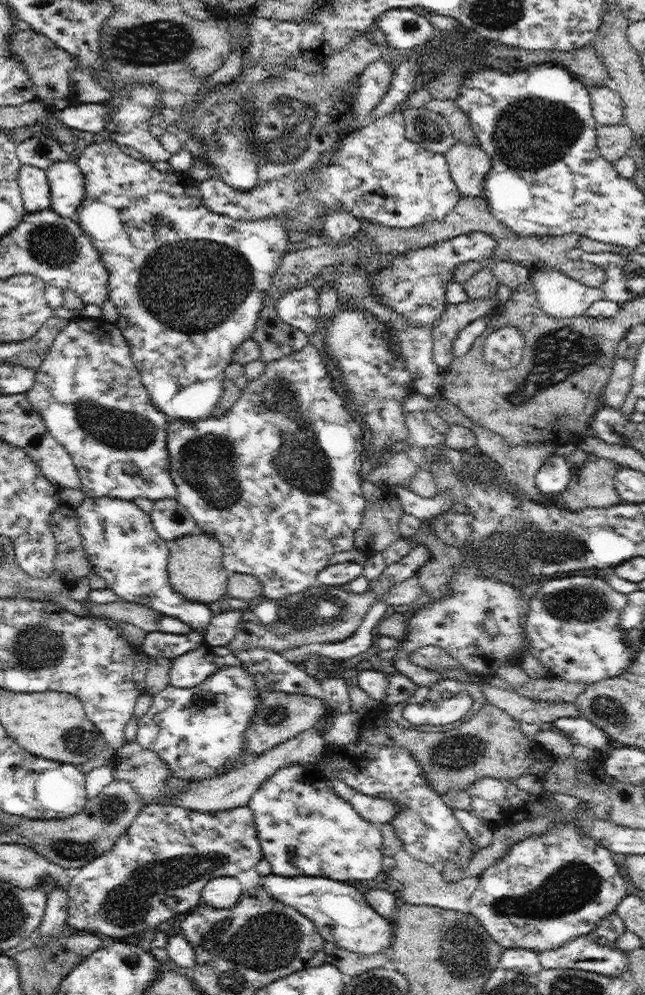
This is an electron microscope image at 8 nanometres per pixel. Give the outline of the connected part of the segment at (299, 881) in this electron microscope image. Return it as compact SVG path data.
M270 873L261 876L263 886L274 898L305 915L325 941L362 955L391 952L395 928L370 906L364 893L353 885L321 876L280 876Z

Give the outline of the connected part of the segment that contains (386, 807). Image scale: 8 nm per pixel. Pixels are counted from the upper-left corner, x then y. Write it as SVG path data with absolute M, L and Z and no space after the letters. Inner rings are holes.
M329 780L329 782L336 795L350 802L354 811L358 812L362 819L376 826L391 822L396 818L396 814L400 812L400 807L398 807L396 801L365 796L360 792L354 791L354 789L340 780Z

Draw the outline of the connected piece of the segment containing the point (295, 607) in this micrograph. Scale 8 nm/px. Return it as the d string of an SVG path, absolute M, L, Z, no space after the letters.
M319 583L298 594L285 596L279 606L278 618L273 625L257 625L240 620L235 637L227 648L232 652L264 648L274 652L282 652L295 646L304 646L312 642L329 642L346 640L358 630L365 619L365 614L377 602L376 591L372 589L364 593L348 593L338 586L325 586Z

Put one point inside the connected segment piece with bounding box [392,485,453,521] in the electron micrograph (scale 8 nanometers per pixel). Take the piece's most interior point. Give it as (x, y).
(423, 508)

